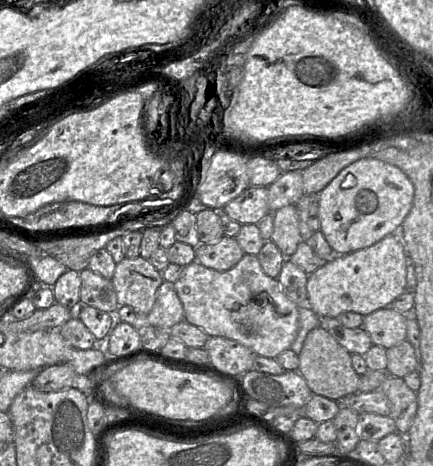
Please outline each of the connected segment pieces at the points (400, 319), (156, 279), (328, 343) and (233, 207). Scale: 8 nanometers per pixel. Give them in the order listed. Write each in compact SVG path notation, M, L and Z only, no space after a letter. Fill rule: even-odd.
M390 307L364 316L362 326L374 345L389 349L407 339L407 315Z
M125 257L116 264L111 278L119 306L130 306L137 314L152 309L163 277L148 259Z
M320 326L309 331L306 336L299 353L298 372L304 377L313 394L340 401L358 392L360 376L352 366L351 354Z
M249 186L239 196L227 203L223 211L241 225L257 224L269 213L268 188Z

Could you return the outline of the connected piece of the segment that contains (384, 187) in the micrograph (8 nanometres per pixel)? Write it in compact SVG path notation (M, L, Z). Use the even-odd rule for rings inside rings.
M362 158L345 167L319 194L320 231L334 255L368 248L397 232L412 208L414 186L398 167L375 158Z

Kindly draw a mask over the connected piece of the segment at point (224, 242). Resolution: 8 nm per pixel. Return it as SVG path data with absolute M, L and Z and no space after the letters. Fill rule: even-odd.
M222 237L214 244L199 244L195 247L195 261L216 271L233 268L244 256L244 251L235 237Z

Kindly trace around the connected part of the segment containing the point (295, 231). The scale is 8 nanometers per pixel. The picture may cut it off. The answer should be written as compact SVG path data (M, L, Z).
M288 205L277 210L273 213L273 219L274 228L271 241L276 244L284 257L289 258L302 242L295 205Z

